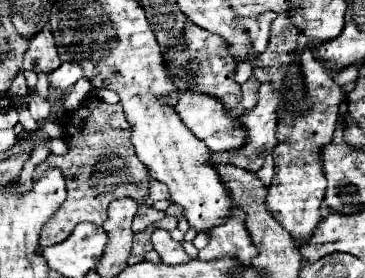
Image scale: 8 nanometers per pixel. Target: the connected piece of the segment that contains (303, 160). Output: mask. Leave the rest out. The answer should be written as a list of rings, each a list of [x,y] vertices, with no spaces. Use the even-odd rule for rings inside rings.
[[[310,49],[300,55],[300,65],[304,67],[304,81],[308,93],[312,95],[312,111],[300,119],[288,119],[280,115],[278,145],[274,147],[274,179],[268,187],[266,205],[272,217],[292,235],[294,241],[306,243],[322,219],[322,201],[326,191],[326,177],[322,171],[322,147],[332,141],[336,129],[340,103],[344,99],[344,89],[332,81],[328,71],[314,61]]]

